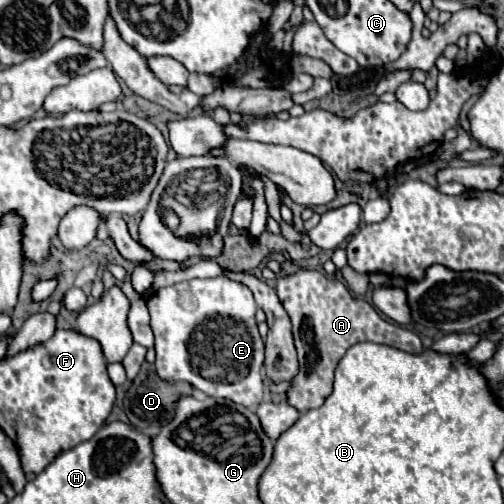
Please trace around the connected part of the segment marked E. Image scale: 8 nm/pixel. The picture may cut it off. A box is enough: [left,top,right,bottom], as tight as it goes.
[148,277,264,407]

